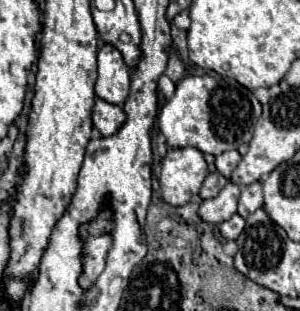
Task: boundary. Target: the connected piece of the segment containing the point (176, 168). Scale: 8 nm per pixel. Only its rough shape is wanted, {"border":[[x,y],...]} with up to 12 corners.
{"border":[[194,147],[168,149],[160,193],[168,205],[186,205],[208,175]]}

